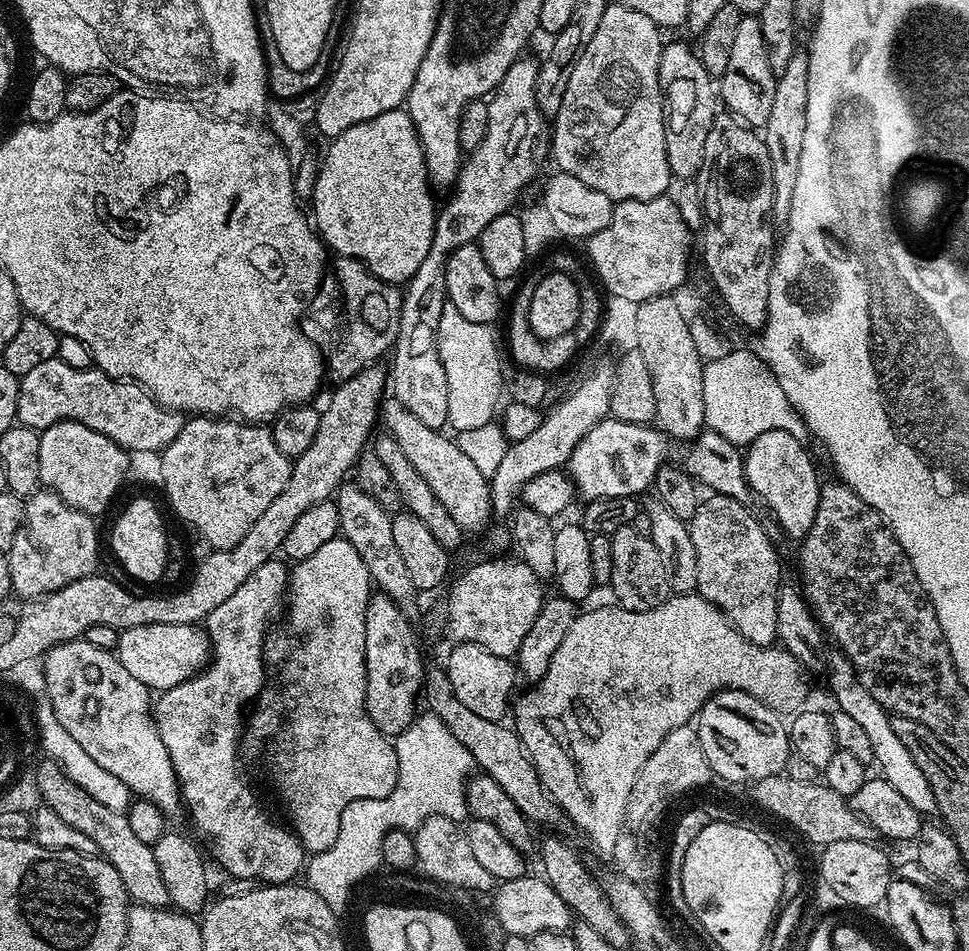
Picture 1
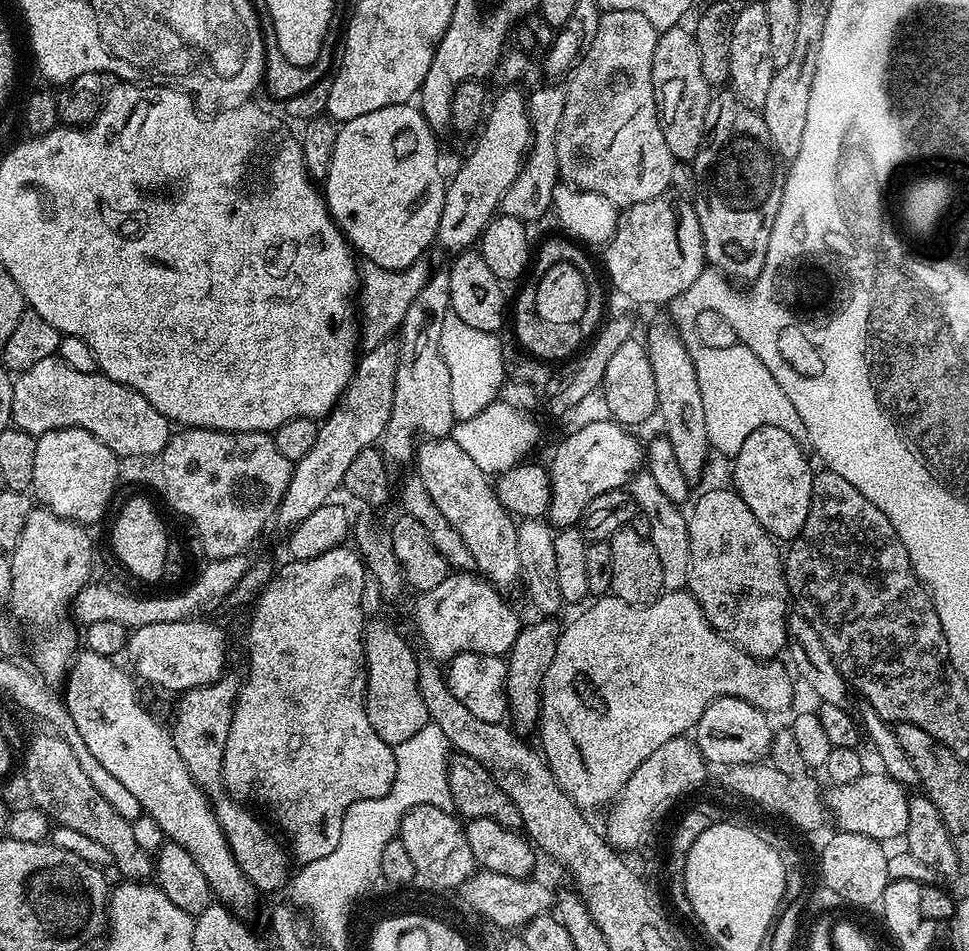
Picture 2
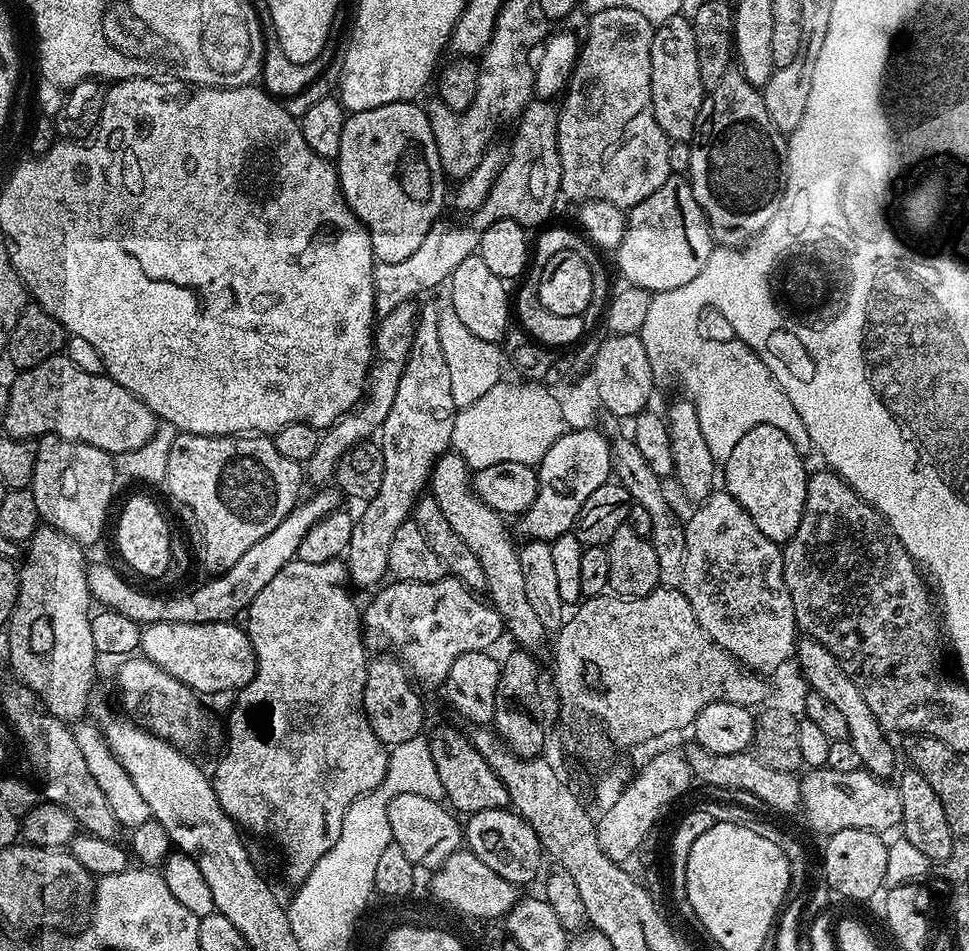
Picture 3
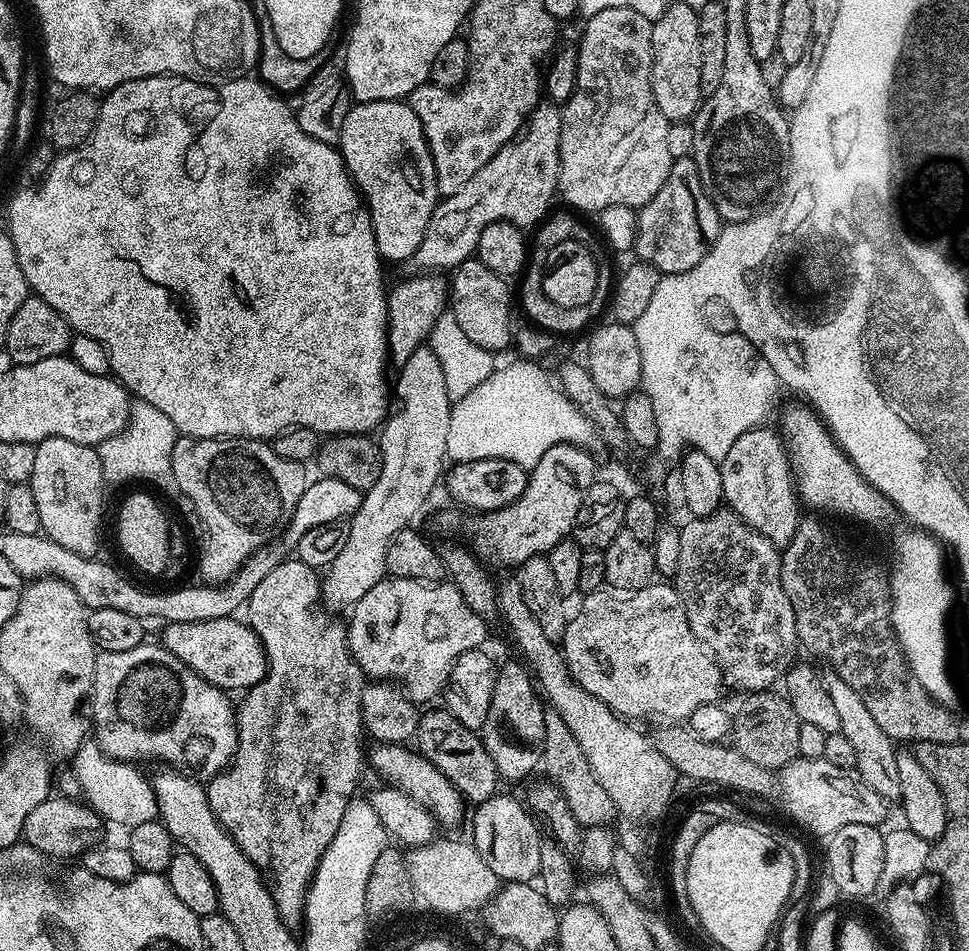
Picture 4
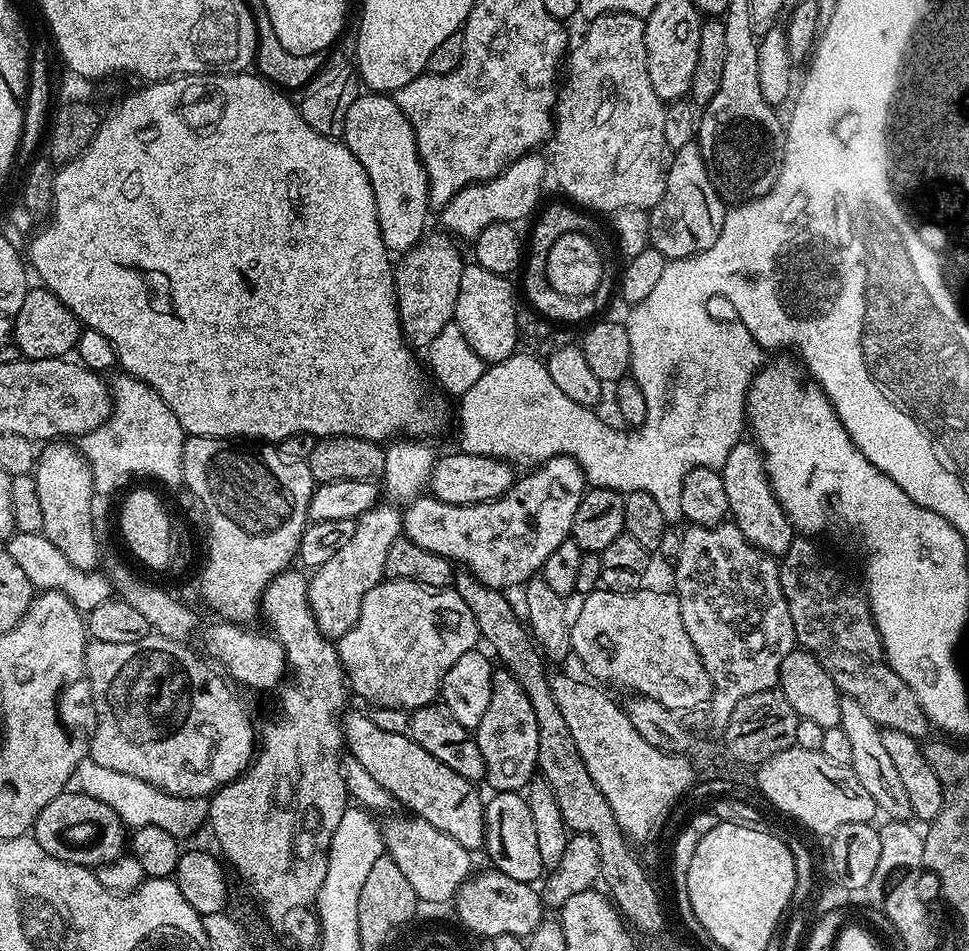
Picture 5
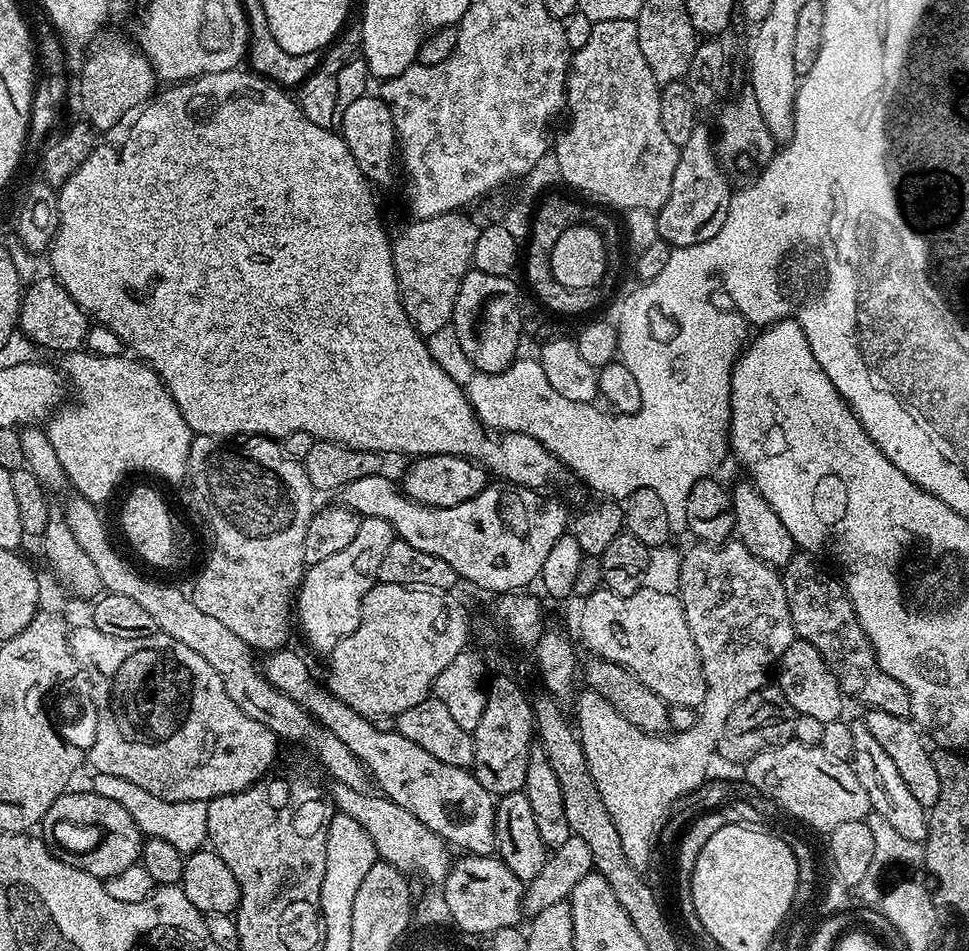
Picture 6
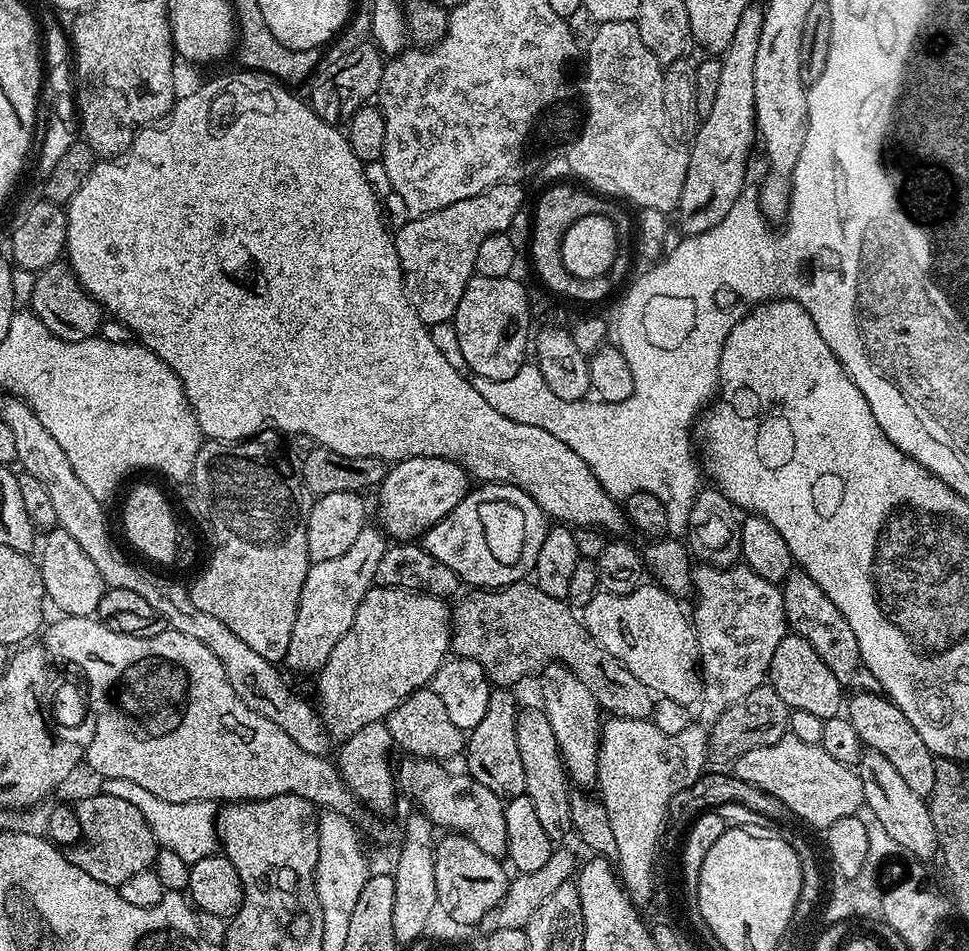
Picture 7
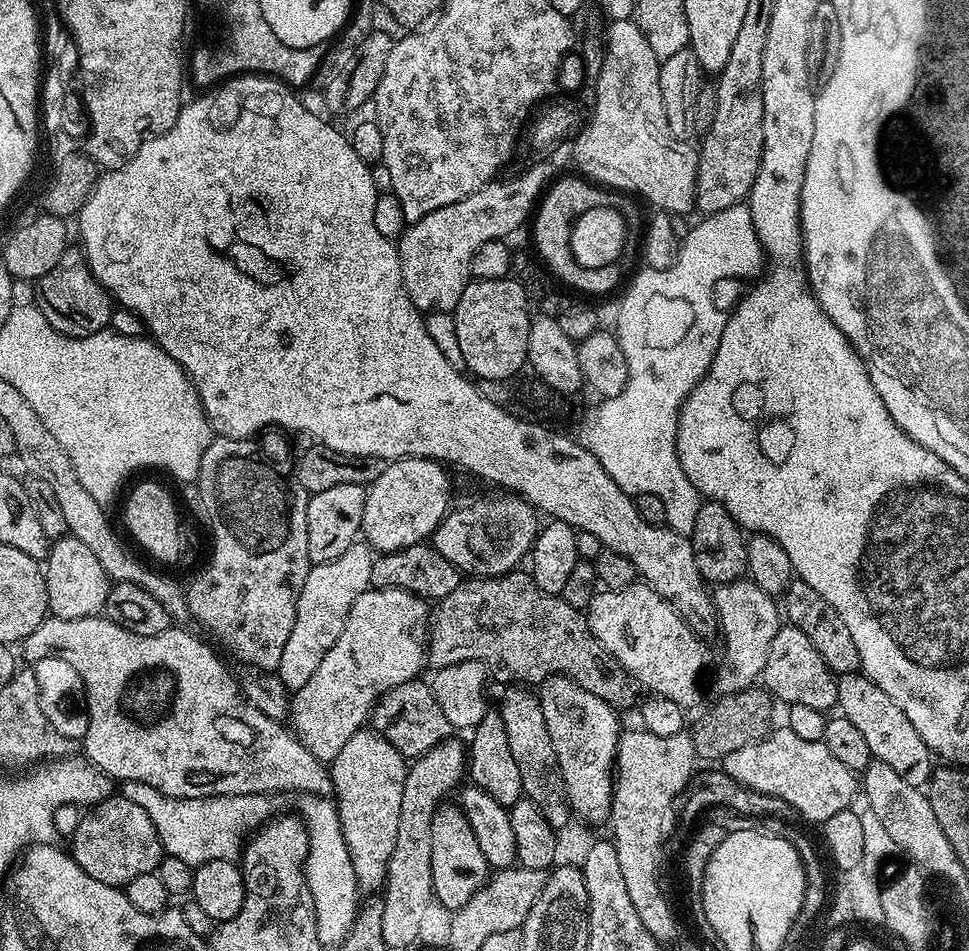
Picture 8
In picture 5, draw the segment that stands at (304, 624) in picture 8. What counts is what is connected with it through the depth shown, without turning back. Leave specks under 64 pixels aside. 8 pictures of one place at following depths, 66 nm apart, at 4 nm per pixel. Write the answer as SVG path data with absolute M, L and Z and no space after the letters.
M377 503L366 514L356 521L354 535L350 542L330 558L321 568L311 573L308 581L308 601L310 610L318 622L318 630L329 638L339 638L346 634L358 622L358 614L362 610L362 598L366 598L375 584L385 579L386 553L390 550L390 542L394 542L402 534L402 512L392 504Z

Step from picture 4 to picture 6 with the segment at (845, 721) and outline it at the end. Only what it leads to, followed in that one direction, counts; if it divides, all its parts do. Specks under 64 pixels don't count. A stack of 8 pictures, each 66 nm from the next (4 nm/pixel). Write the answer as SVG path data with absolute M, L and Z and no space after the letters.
M853 723L852 733L854 734L854 754L850 763L858 782L862 782L866 790L866 798L870 798L872 811L886 818L886 821L898 830L898 834L902 834L902 838L923 842L928 837L928 812L920 805L918 798L910 794L906 782L902 782L902 778L898 775L893 759L882 750L881 743L870 734L866 724Z

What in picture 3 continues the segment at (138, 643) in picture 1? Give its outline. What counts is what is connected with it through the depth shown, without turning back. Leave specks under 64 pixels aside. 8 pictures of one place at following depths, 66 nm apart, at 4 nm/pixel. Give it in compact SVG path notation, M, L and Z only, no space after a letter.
M223 620L222 622L202 622L191 624L190 622L158 622L147 625L140 634L139 651L145 660L154 662L166 674L181 680L183 684L195 689L198 694L204 692L229 692L246 687L254 678L256 673L256 655L252 649L252 643L247 631L239 628L239 623Z

